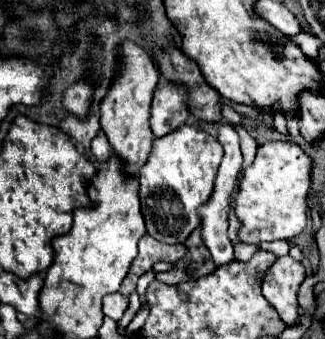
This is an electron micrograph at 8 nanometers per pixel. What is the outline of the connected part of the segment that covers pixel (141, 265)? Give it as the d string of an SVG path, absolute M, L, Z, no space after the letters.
M145 235L139 241L139 255L133 261L133 267L129 269L129 275L125 277L125 283L121 283L121 291L119 293L125 295L125 297L129 297L131 293L135 293L137 279L145 271L149 271L157 261L175 263L175 261L179 261L185 255L187 255L187 247L183 243L179 243L179 245L167 245L167 243L159 243L157 239Z

